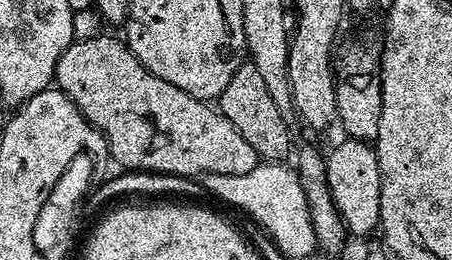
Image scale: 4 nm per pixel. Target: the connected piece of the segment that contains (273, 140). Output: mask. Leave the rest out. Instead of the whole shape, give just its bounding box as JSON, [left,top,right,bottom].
[217,63,291,163]

